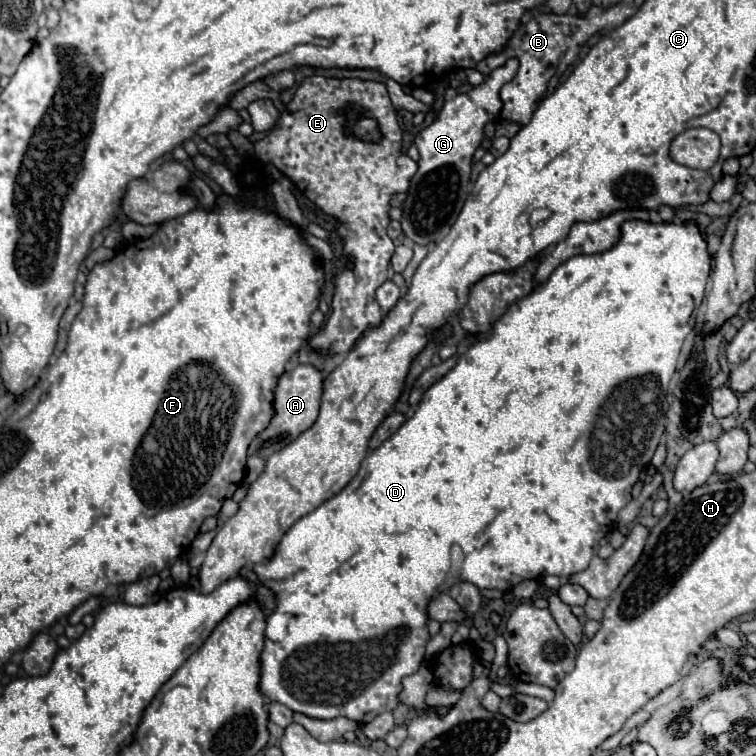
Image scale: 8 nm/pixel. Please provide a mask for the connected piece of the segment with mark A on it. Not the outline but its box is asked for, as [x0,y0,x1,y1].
[248,365,322,457]

